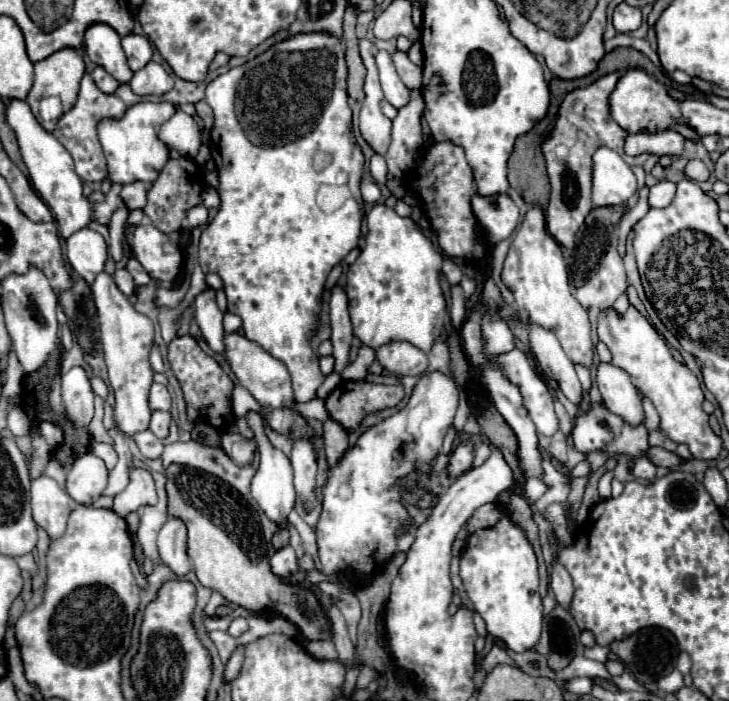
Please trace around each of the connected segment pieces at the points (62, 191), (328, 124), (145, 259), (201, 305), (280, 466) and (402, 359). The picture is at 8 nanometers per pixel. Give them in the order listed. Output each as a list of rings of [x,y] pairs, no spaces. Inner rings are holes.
[[[11,101],[7,105],[5,115],[7,115],[7,123],[11,125],[11,129],[17,135],[19,149],[21,149],[23,161],[29,169],[31,183],[39,191],[43,201],[51,207],[51,213],[53,213],[57,227],[59,227],[59,235],[63,239],[67,239],[75,231],[87,227],[93,219],[93,209],[91,209],[89,199],[83,197],[83,181],[75,173],[73,159],[71,159],[69,151],[37,123],[37,119],[31,113],[31,107],[27,107],[25,101]]]
[[[323,33],[293,35],[245,65],[233,67],[213,79],[207,85],[205,97],[215,113],[211,157],[217,165],[221,205],[201,233],[199,265],[203,273],[217,273],[221,277],[229,311],[243,319],[245,337],[287,365],[293,377],[295,399],[303,403],[315,399],[315,391],[325,379],[319,371],[319,357],[309,343],[317,331],[323,287],[329,271],[357,247],[363,221],[364,201],[359,188],[354,190],[356,200],[346,195],[345,203],[332,213],[323,211],[316,201],[321,186],[339,189],[349,181],[351,165],[363,163],[363,153],[351,131],[345,79],[347,65],[341,39]],[[315,151],[325,151],[333,160],[314,167]]]
[[[137,225],[133,231],[133,249],[137,261],[145,267],[145,271],[157,281],[175,279],[181,267],[181,255],[163,253],[163,245],[169,241],[169,235],[161,233],[153,225]]]
[[[205,289],[193,303],[193,313],[195,313],[195,321],[201,329],[203,339],[207,341],[207,345],[219,353],[225,355],[225,331],[223,331],[223,313],[219,311],[217,303],[215,303],[215,291],[213,289]]]
[[[247,411],[245,413],[245,421],[249,425],[249,429],[253,431],[253,441],[257,443],[257,451],[259,451],[259,467],[257,467],[257,473],[253,477],[253,483],[251,483],[251,493],[253,493],[253,499],[259,503],[259,507],[263,509],[263,513],[275,521],[277,525],[285,525],[287,523],[287,515],[291,513],[293,505],[295,505],[295,487],[293,487],[293,469],[291,469],[291,463],[287,459],[287,455],[279,449],[275,449],[269,441],[267,441],[267,435],[265,435],[265,429],[263,429],[263,419],[257,411]]]
[[[391,341],[377,351],[379,363],[397,375],[423,375],[427,371],[427,355],[407,341]]]

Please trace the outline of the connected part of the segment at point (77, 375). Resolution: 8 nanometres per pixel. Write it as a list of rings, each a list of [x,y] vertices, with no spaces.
[[[73,367],[61,375],[61,399],[69,419],[75,425],[79,427],[89,425],[93,417],[95,395],[91,391],[89,377],[81,367]]]

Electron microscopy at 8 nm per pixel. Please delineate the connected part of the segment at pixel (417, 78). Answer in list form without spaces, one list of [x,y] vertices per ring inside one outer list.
[[[395,51],[393,53],[393,63],[397,67],[397,73],[401,77],[401,81],[405,83],[405,87],[409,91],[413,89],[421,89],[421,67],[413,65],[407,57],[407,53],[401,53],[401,51]]]

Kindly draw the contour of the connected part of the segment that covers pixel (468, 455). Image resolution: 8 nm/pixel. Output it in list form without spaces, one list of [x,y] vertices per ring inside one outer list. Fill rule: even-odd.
[[[465,441],[449,455],[449,469],[453,475],[463,475],[465,471],[471,469],[471,461],[473,461],[473,445],[471,441]]]

